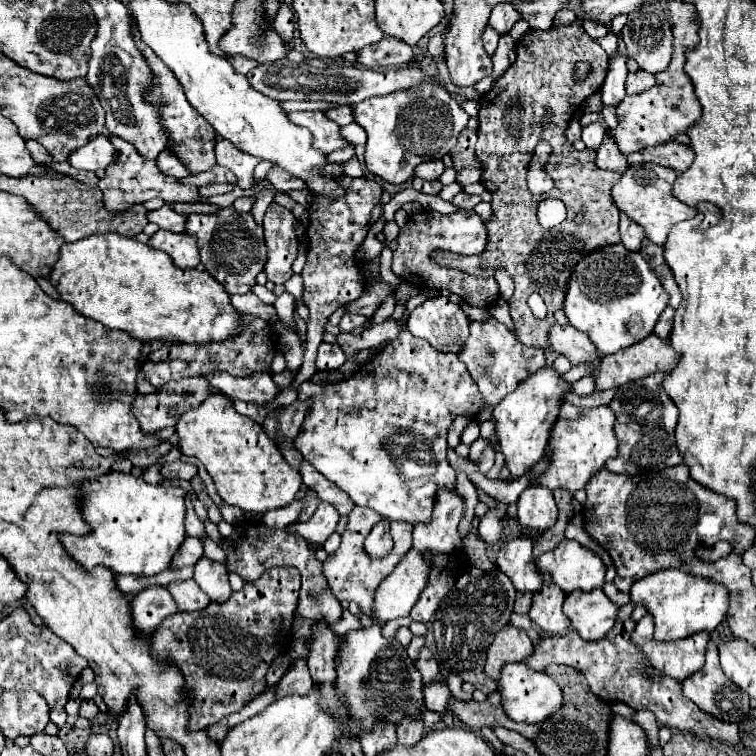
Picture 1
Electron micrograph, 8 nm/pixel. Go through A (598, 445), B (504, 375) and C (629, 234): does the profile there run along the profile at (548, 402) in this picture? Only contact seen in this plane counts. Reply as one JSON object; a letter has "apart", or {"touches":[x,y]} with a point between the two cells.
{"A":{"touches":[555,422]},"B":{"touches":[518,385]},"C":"apart"}

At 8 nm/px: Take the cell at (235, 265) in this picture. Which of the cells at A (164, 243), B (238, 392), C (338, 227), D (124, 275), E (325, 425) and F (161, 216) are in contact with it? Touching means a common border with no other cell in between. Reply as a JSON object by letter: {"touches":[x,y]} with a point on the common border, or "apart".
{"A":{"touches":[196,244]},"B":"apart","C":"apart","D":{"touches":[217,281]},"E":"apart","F":{"touches":[185,224]}}

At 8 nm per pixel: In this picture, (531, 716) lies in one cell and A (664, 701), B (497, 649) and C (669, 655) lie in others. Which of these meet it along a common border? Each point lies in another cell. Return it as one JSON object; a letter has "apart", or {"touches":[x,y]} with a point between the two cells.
{"A":{"touches":[531,667]},"B":{"touches":[505,664]},"C":"apart"}

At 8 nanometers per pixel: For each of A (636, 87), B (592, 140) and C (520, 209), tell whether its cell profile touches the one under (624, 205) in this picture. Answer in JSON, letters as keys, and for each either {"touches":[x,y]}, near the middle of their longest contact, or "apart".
{"A":"apart","B":"apart","C":{"touches":[610,195]}}

